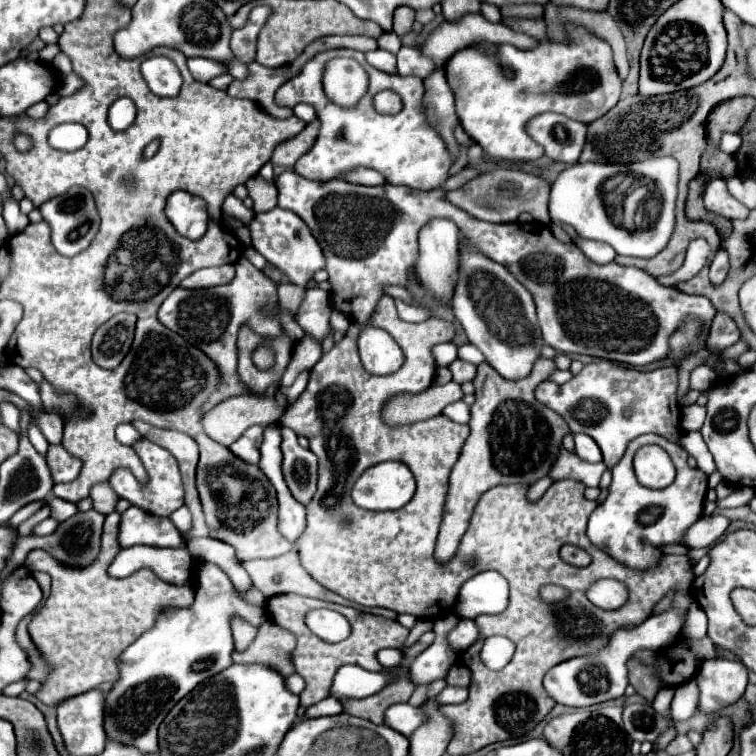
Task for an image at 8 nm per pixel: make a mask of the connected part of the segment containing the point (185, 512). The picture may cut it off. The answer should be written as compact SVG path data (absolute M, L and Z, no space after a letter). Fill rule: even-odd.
M183 505L183 507L179 507L177 511L173 511L171 515L169 515L169 519L173 521L173 525L181 531L181 533L187 533L189 529L191 529L191 513L189 513L189 509Z

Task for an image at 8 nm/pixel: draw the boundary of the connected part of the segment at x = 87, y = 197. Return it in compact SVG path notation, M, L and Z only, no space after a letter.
M71 187L67 193L45 201L39 209L43 213L43 219L51 225L51 241L55 249L65 257L85 251L99 231L99 213L93 195L85 187Z

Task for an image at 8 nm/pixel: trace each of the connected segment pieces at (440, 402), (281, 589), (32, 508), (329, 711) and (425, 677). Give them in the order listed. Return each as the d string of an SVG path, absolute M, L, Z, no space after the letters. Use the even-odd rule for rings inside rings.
M453 380L446 385L431 385L427 391L419 395L399 395L397 403L391 399L383 409L383 419L391 425L415 423L441 414L447 404L448 398L463 398L461 386ZM451 387L451 391L450 391ZM440 389L440 390L438 390ZM443 389L447 391L443 391Z
M289 551L289 553L285 553L281 557L273 557L273 559L247 561L247 563L243 563L243 567L253 581L253 585L265 597L275 597L275 595L283 595L283 593L297 593L303 597L349 605L349 601L345 601L337 593L325 589L323 585L319 585L303 569L297 551Z
M45 499L45 501L35 501L35 503L31 503L31 505L19 509L19 513L15 513L15 517L11 517L9 525L11 525L11 527L19 527L19 525L21 525L23 521L27 521L33 513L37 513L43 505L47 505L47 499Z
M327 697L327 699L323 699L323 701L319 701L319 703L315 703L315 705L311 705L309 709L307 709L307 715L305 717L321 717L321 715L339 715L343 711L343 705L337 701L337 699L333 699L333 697Z
M445 615L435 621L435 641L431 647L427 647L419 657L411 661L409 675L415 685L429 685L437 679L445 679L449 673L449 667L455 663L455 653L449 645L447 635L451 629L455 629L459 623L459 617Z

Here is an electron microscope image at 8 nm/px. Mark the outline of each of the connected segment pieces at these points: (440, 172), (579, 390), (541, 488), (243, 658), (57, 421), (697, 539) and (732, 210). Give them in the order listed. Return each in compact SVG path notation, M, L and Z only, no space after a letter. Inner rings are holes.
M327 49L315 55L311 61L305 63L301 73L289 79L287 83L283 83L283 87L279 87L279 93L277 93L279 105L295 107L297 103L307 103L315 109L321 121L319 137L315 139L313 147L303 157L299 157L299 161L295 163L295 173L313 181L331 181L333 177L337 179L339 175L355 167L369 167L379 171L391 185L407 185L411 189L421 189L421 191L439 189L439 185L443 185L449 177L451 155L445 147L445 141L439 137L439 133L431 125L427 125L423 95L422 79L398 74L387 75L383 71L377 71L365 61L365 53L361 51ZM335 57L353 57L369 73L369 79L371 79L369 95L365 95L363 101L353 109L343 109L331 103L323 93L321 73L325 69L325 63ZM385 89L395 91L403 101L403 109L397 115L381 115L373 109L375 93Z
M595 359L563 385L543 381L537 387L535 397L559 413L573 433L591 435L609 469L619 463L629 441L643 433L657 433L673 443L677 443L679 437L681 407L677 403L677 367L637 371L607 359ZM625 409L631 409L629 417L625 417Z
M545 477L543 481L539 481L539 483L535 483L535 485L531 485L531 489L527 491L527 499L529 501L537 501L537 499L541 499L543 497L543 493L549 489L549 485L551 485L553 481L549 479L549 477Z
M285 633L285 641L259 641L261 637L257 637L257 641L251 643L251 647L245 653L233 653L233 661L235 663L263 663L263 665L271 665L273 669L281 669L281 673L293 673L295 667L291 663L291 633Z
M39 415L39 427L49 443L61 443L63 419L59 415Z
M703 515L683 535L681 545L687 549L701 549L713 545L729 527L729 519L723 515Z
M713 179L707 183L703 201L711 213L719 213L727 219L747 219L749 215L749 209L727 191L723 179Z

